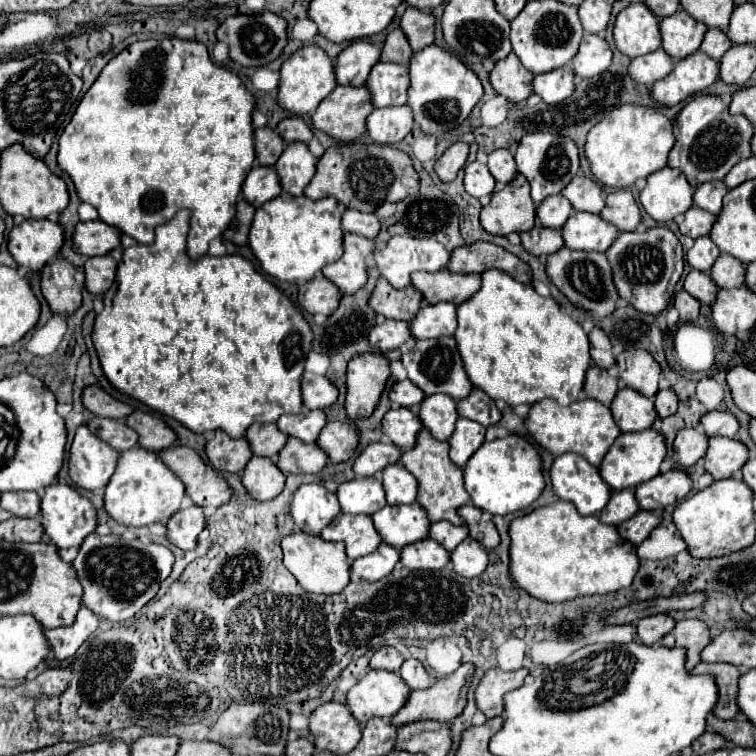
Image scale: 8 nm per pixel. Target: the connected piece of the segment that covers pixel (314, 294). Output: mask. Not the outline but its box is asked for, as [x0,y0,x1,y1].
[297,273,341,315]

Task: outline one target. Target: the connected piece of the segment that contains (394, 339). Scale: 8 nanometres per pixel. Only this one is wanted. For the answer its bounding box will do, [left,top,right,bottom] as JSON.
[369,319,409,353]

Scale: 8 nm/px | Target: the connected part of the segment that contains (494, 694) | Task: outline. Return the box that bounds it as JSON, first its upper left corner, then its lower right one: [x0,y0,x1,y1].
[475,667,529,719]

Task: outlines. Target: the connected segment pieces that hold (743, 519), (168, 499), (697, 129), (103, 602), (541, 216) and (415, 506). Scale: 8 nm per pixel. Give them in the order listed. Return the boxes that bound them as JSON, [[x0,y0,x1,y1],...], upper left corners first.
[[673,479,755,559],[105,447,185,527],[669,95,753,187],[71,533,173,623],[537,195,571,229],[373,503,429,549]]

